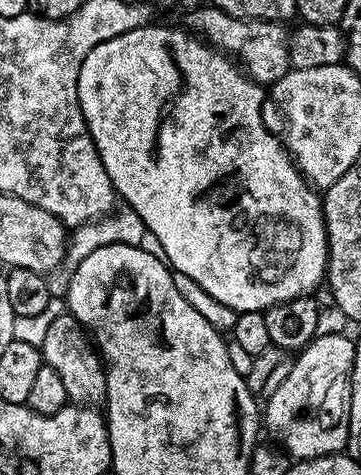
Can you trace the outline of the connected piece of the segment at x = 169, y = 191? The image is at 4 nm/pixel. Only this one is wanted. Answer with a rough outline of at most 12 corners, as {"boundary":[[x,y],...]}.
{"boundary":[[148,22],[77,94],[122,203],[235,313],[327,274],[227,53]]}

